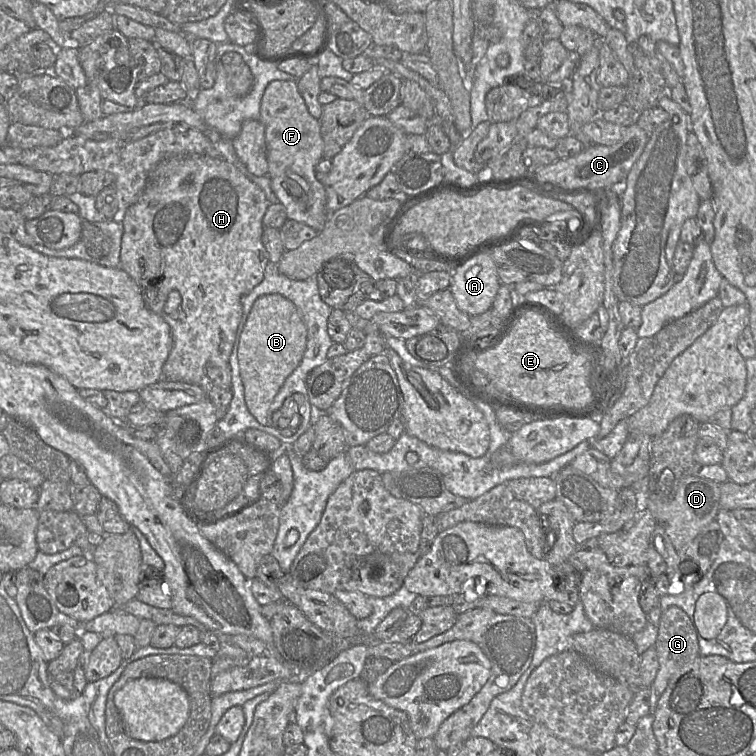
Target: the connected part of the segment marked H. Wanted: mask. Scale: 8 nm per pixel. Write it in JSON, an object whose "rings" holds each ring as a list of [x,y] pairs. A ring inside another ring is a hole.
{"rings":[[[182,156],[171,157],[161,161],[150,173],[146,188],[141,198],[135,204],[126,208],[123,220],[124,233],[121,242],[120,268],[124,270],[137,284],[146,306],[154,313],[161,315],[169,325],[172,334],[173,345],[169,356],[162,367],[162,378],[172,382],[184,382],[188,384],[206,383],[205,369],[208,363],[218,366],[229,364],[233,349],[236,331],[241,321],[244,298],[261,283],[265,277],[265,271],[270,263],[268,253],[262,242],[263,217],[270,205],[264,191],[254,182],[246,177],[237,167],[224,158],[208,156]],[[148,285],[156,287],[152,293],[151,304],[145,299],[145,287]],[[172,290],[179,291],[181,304],[172,313],[165,313],[164,306],[168,294]]]}

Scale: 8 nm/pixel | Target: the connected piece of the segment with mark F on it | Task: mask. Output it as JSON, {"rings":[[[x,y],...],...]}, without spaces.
{"rings":[[[271,81],[262,96],[260,119],[265,127],[268,176],[271,188],[286,209],[287,218],[302,222],[317,232],[328,219],[326,191],[315,177],[315,166],[323,158],[320,121],[308,111],[296,81]]]}

